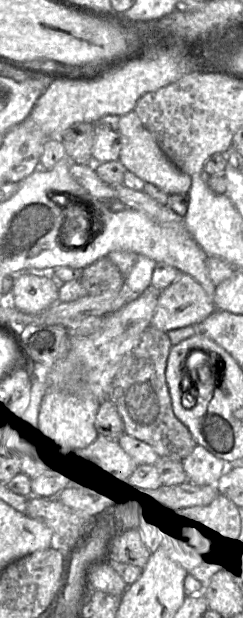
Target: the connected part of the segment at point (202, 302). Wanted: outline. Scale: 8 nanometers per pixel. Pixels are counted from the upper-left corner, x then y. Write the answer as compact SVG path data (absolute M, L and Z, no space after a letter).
M181 273L169 287L160 291L157 306L150 325L154 328L169 332L170 330L197 325L215 310L215 305L208 297L203 286L192 276Z

